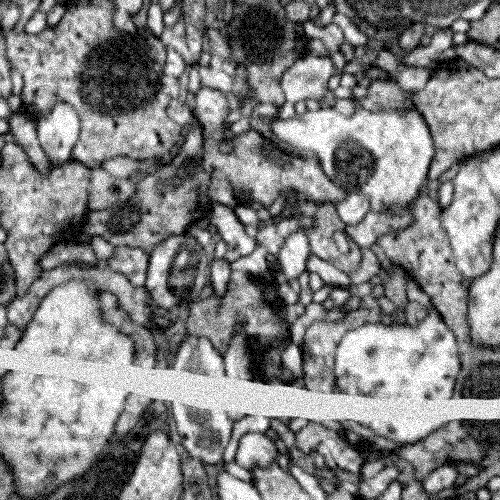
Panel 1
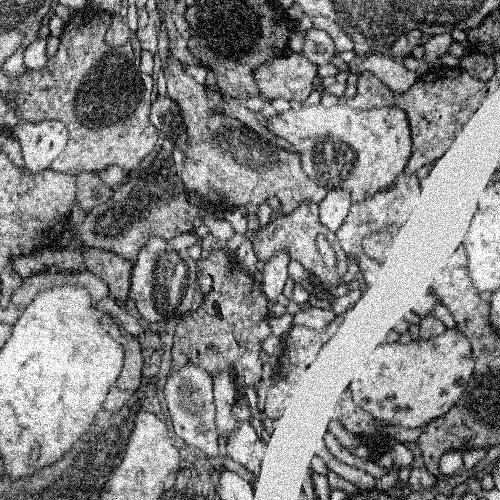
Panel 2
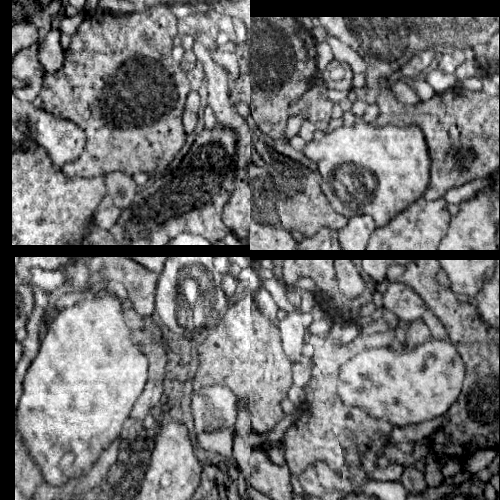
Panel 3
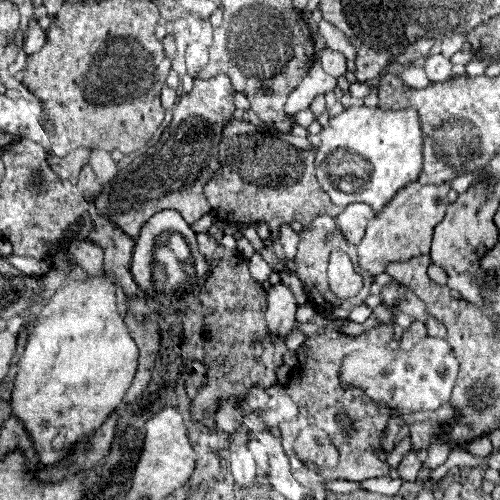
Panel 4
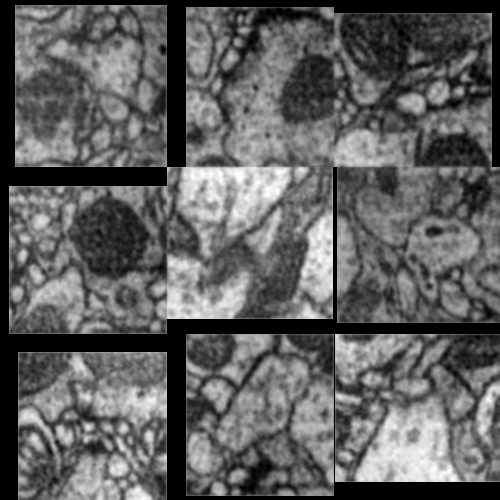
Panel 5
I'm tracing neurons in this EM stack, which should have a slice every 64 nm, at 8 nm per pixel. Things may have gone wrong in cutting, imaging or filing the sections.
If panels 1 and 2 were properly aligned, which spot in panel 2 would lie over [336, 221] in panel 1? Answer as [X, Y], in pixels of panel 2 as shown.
[318, 223]

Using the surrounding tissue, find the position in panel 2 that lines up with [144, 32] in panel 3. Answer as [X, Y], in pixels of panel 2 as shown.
[117, 27]

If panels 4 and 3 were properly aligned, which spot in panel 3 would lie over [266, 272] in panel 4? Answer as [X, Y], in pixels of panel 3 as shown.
[274, 309]

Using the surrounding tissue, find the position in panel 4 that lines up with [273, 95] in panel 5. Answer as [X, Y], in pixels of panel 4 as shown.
[80, 77]

